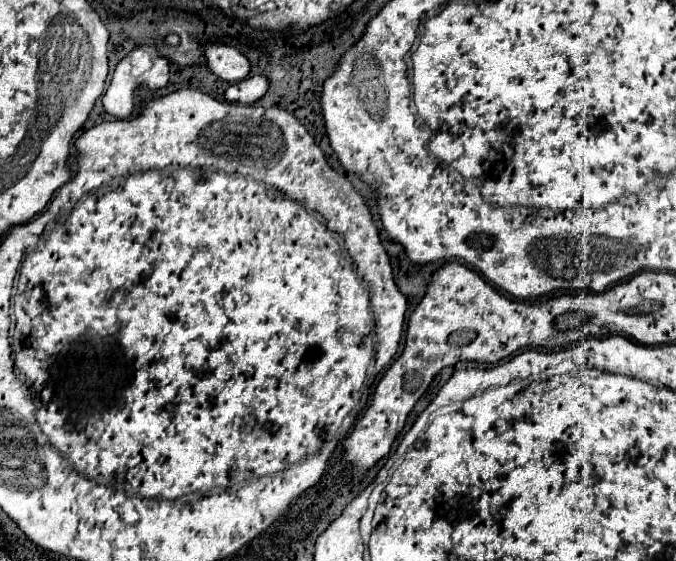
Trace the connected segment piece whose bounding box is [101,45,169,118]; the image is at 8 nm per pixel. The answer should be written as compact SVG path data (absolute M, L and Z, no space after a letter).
M140 46L132 50L117 64L113 78L109 82L109 88L101 100L103 100L103 106L109 114L113 114L117 118L125 118L133 112L137 86L147 86L151 90L157 90L157 88L163 88L167 82L169 82L169 60L161 58L155 46Z

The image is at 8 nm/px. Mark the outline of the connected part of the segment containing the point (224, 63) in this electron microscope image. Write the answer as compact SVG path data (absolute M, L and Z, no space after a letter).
M211 40L203 42L203 48L205 48L205 58L213 74L229 82L239 82L247 78L249 60L239 50L223 42L211 42Z

